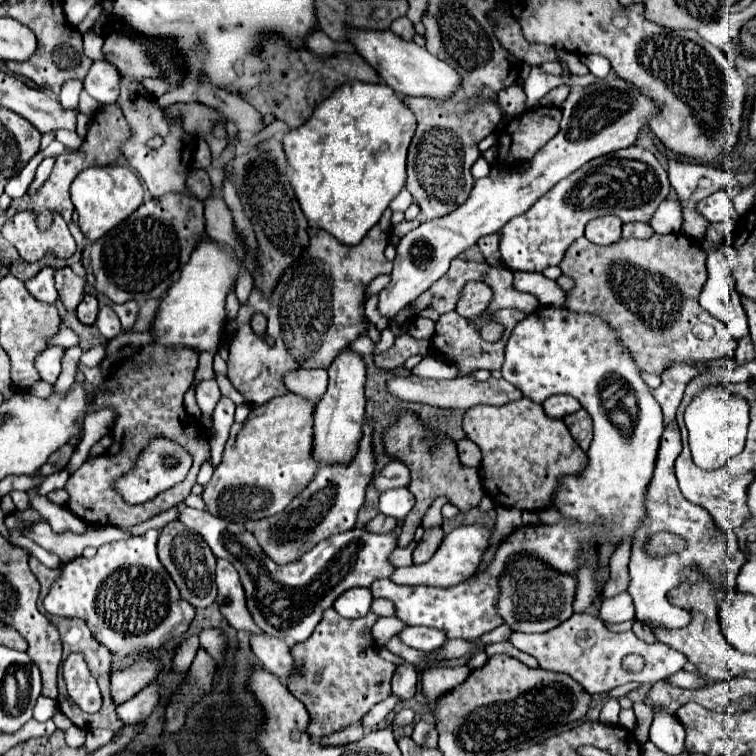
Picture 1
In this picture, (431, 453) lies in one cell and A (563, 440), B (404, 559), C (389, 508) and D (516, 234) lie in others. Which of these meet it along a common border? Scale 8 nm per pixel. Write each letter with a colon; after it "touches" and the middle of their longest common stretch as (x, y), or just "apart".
A: touches (480, 482)
B: touches (406, 545)
C: touches (414, 501)
D: apart

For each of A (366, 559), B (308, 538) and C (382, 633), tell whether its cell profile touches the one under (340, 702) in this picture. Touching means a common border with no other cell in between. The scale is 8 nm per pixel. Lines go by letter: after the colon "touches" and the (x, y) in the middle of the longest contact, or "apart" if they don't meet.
A: touches (313, 628)
B: apart
C: touches (371, 634)

